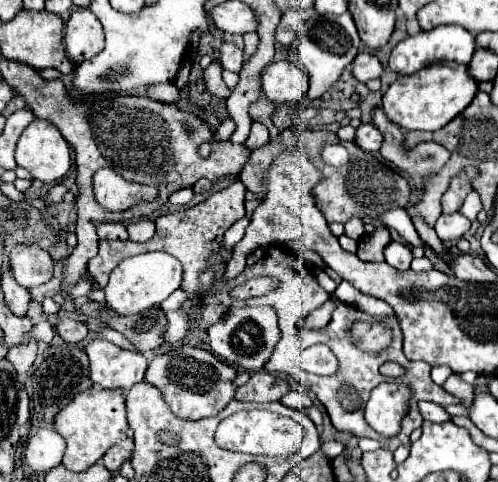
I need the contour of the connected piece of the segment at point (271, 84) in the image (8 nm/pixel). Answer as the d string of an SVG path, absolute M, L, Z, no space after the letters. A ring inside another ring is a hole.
M271 62L261 72L261 88L277 104L297 104L307 96L309 76L293 62Z

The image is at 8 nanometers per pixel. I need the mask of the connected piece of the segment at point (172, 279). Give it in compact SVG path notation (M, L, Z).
M145 252L123 260L109 276L105 290L105 304L121 316L137 314L161 304L173 290L181 286L181 264L167 252Z

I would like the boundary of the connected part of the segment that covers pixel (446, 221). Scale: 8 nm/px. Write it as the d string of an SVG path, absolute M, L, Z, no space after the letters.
M455 212L455 214L443 214L437 220L437 224L435 224L435 232L437 232L437 236L441 240L447 242L447 240L461 238L469 230L469 226L471 226L471 222L463 214L459 214L459 212Z

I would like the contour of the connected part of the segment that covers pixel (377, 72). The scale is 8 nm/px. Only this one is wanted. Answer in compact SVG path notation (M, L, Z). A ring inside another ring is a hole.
M361 50L357 58L351 62L351 74L357 82L367 82L371 78L381 78L383 66L373 54L369 54L367 50Z

